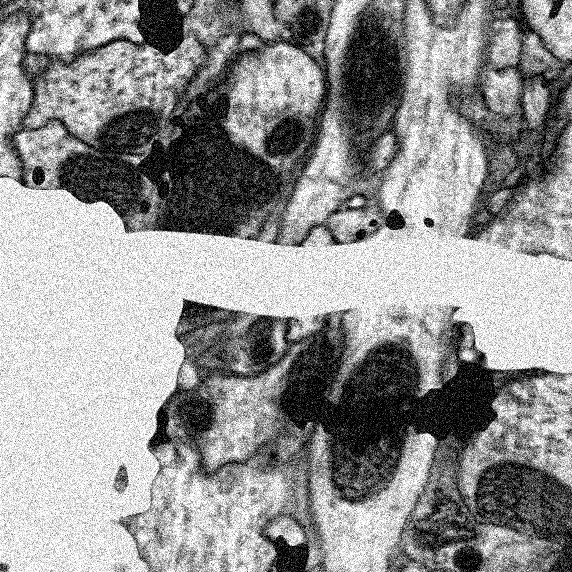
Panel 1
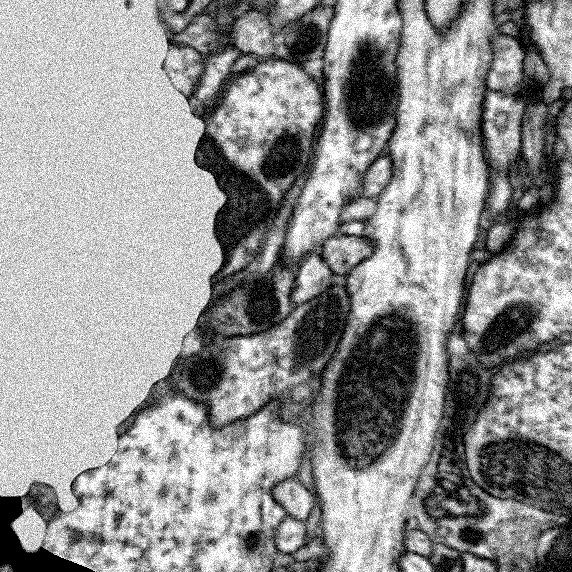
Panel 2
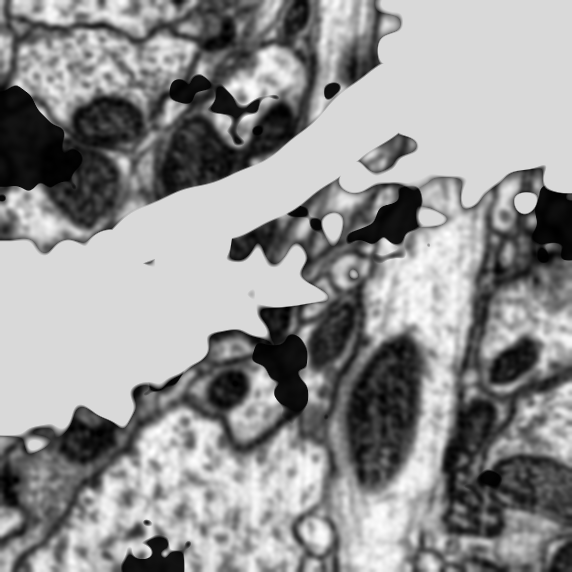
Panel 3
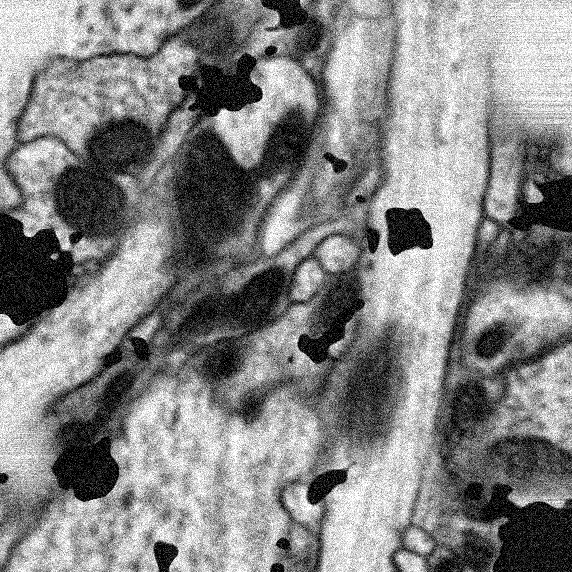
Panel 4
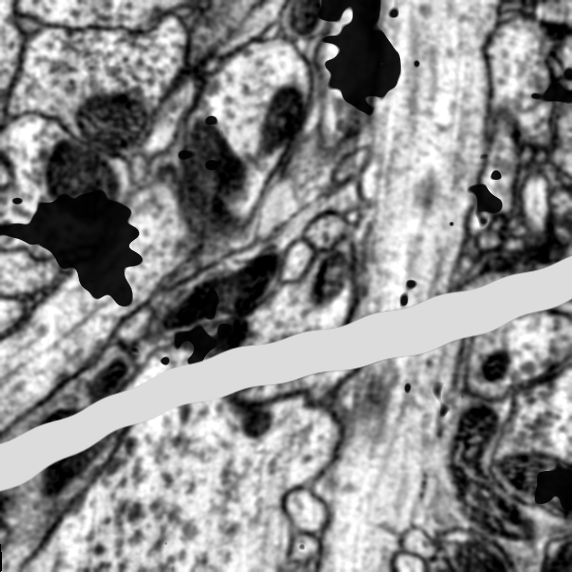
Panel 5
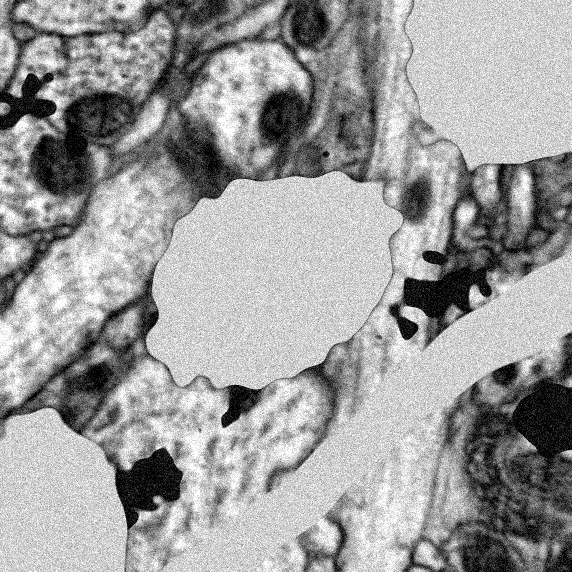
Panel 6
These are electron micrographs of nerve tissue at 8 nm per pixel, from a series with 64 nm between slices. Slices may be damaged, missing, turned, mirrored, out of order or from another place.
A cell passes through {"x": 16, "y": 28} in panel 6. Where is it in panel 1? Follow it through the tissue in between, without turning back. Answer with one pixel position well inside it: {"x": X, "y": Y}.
{"x": 34, "y": 64}

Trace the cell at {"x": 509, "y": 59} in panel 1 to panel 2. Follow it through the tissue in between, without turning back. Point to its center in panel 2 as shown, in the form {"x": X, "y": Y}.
{"x": 506, "y": 75}

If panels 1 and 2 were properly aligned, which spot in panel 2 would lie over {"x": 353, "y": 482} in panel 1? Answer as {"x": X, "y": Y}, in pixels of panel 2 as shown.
{"x": 356, "y": 450}

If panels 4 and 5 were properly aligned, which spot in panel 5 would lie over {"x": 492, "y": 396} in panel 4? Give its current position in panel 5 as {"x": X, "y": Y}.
{"x": 499, "y": 414}

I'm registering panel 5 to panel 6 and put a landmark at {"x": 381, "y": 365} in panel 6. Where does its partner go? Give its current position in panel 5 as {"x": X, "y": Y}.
{"x": 402, "y": 401}

